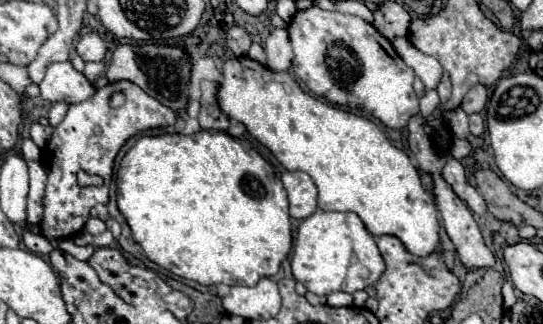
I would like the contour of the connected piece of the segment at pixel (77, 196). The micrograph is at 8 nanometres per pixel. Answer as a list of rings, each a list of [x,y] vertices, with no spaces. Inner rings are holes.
[[[119,81],[97,89],[95,95],[83,103],[71,105],[67,117],[55,127],[51,139],[41,151],[41,165],[47,171],[47,185],[43,197],[43,219],[39,223],[41,235],[45,239],[73,239],[83,233],[87,221],[69,221],[69,215],[89,215],[89,211],[109,201],[109,183],[113,175],[113,161],[125,141],[141,131],[169,127],[175,123],[175,113],[163,107],[157,99],[149,97],[141,87],[131,81]],[[123,93],[125,103],[121,107],[111,107],[111,95]],[[83,169],[93,175],[103,177],[101,187],[79,187],[77,171]]]

